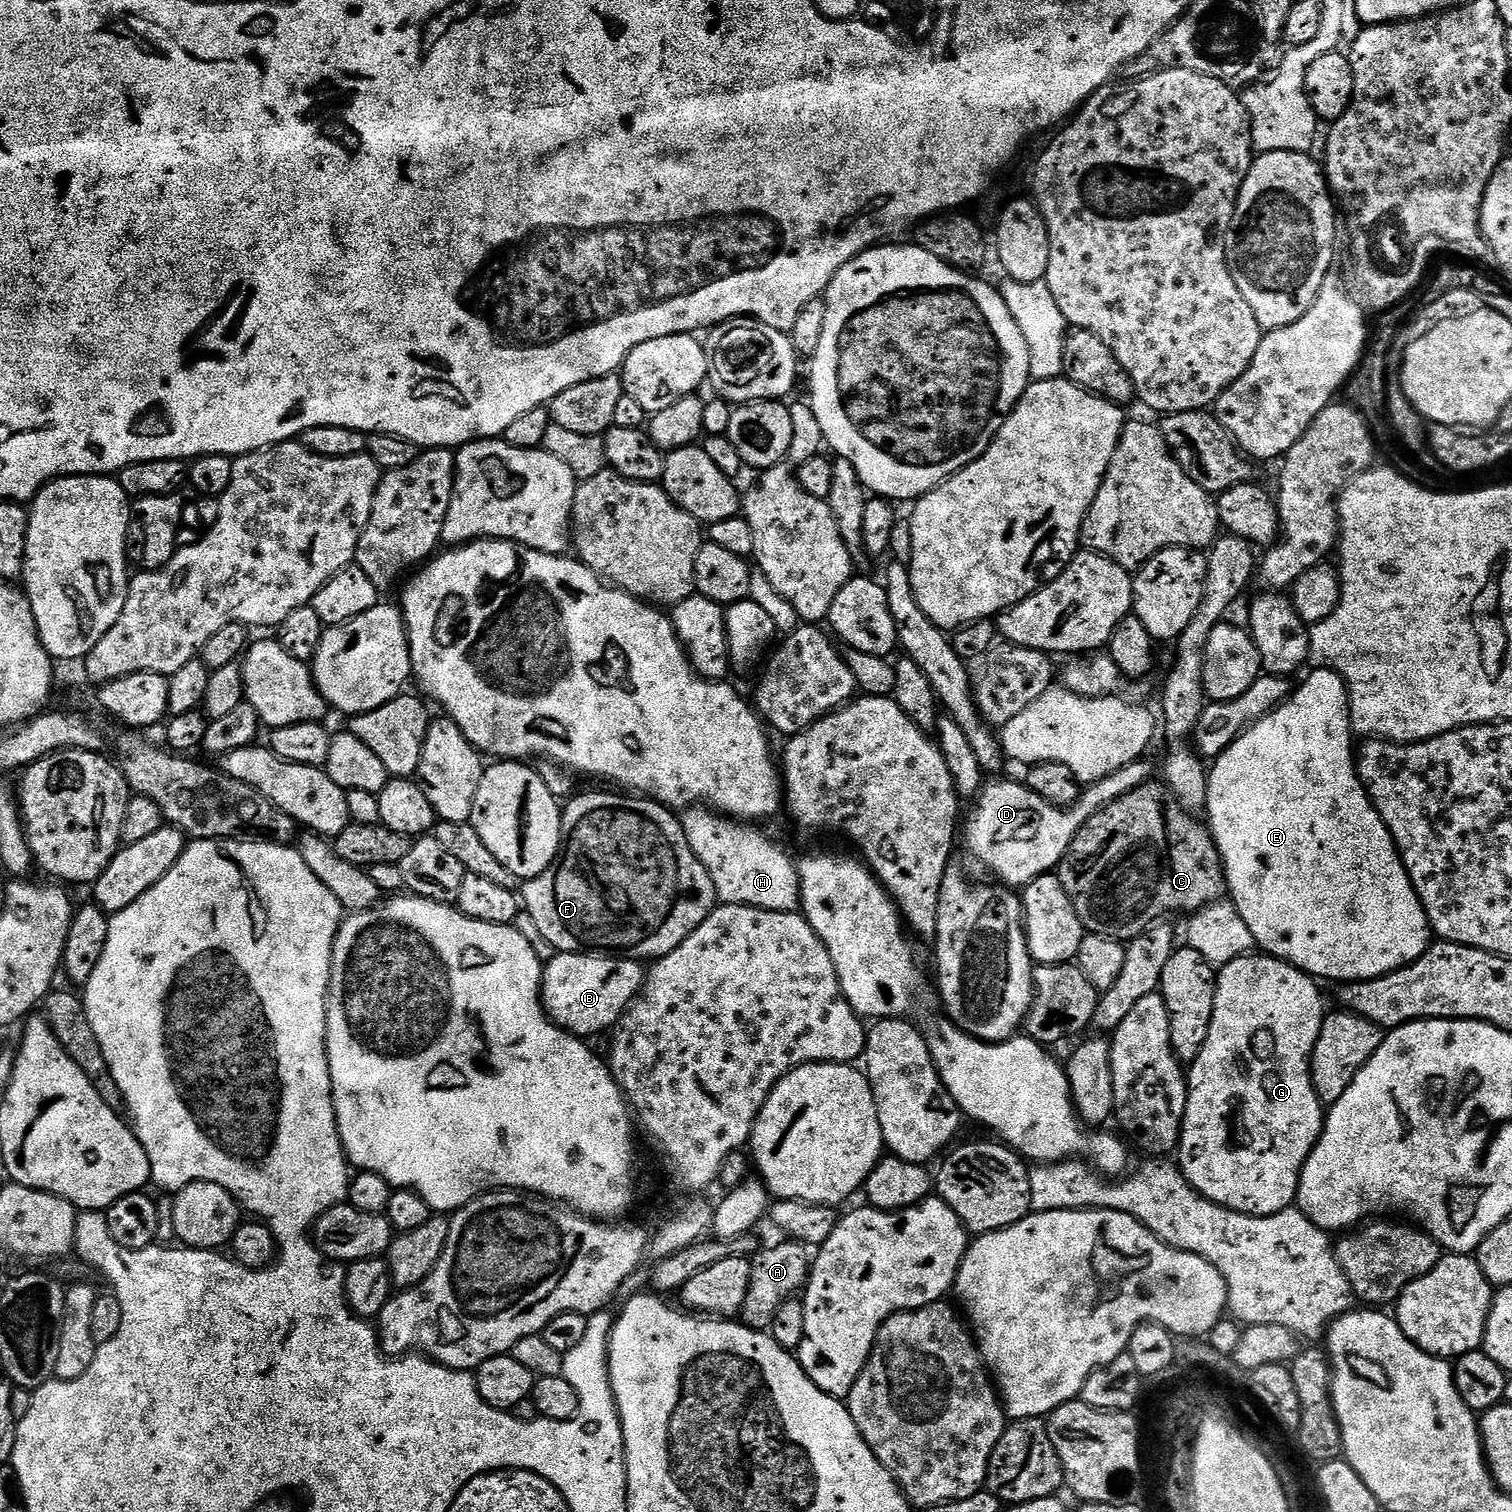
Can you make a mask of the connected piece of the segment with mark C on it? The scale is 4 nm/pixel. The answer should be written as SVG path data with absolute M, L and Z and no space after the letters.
M1149 782L1138 786L1138 790L1130 790L1130 794L1110 802L1081 826L1074 842L1068 848L1068 853L1064 855L1063 860L1060 862L1058 875L1062 886L1066 886L1066 894L1070 894L1070 898L1074 902L1074 910L1078 910L1078 918L1082 922L1085 933L1127 942L1135 936L1141 936L1153 924L1168 918L1171 912L1195 914L1201 908L1208 908L1211 904L1219 904L1225 899L1228 882L1224 878L1224 863L1220 861L1220 852L1216 849L1216 843L1207 823L1200 821L1199 824L1196 820L1199 819L1193 813L1186 812L1181 808L1180 803L1174 798L1174 794L1169 792L1163 783Z

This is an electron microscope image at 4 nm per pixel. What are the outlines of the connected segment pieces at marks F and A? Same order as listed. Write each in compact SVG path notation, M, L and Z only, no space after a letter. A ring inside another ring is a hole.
M584 792L581 796L573 795L563 805L560 813L560 835L563 840L556 861L542 874L523 881L523 911L528 912L530 918L534 918L534 923L538 925L538 931L542 933L542 938L546 938L546 942L550 942L550 946L554 946L557 952L599 952L621 956L627 960L655 962L661 956L670 954L670 950L678 950L678 946L682 946L682 942L686 942L686 938L690 938L690 934L694 934L694 930L698 930L698 926L702 926L702 922L706 922L706 918L712 913L713 908L717 907L714 882L710 878L706 866L702 866L702 862L698 862L694 850L690 850L690 842L686 842L681 817L673 809L657 804L651 798L636 799L640 800L627 800L626 797L615 796L612 792Z
M784 1242L773 1248L761 1247L751 1257L750 1290L746 1292L746 1302L742 1302L742 1310L738 1317L739 1323L753 1328L756 1332L768 1332L776 1321L778 1310L793 1299L808 1283L810 1275L810 1252L799 1242ZM809 1252L809 1256L808 1256Z

